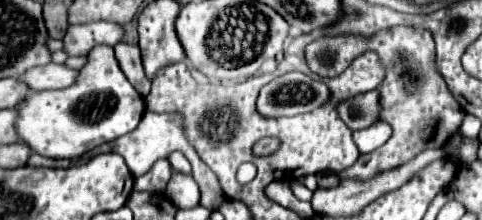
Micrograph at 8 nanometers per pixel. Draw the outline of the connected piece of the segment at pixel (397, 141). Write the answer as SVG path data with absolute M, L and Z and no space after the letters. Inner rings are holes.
M395 26L389 30L377 32L373 38L359 38L359 36L325 36L307 46L307 64L309 68L325 78L333 78L343 72L347 64L365 50L375 50L379 58L387 66L387 76L383 84L377 88L383 96L383 110L381 120L393 126L391 138L371 154L361 154L359 160L343 172L341 178L371 178L377 172L395 168L405 160L413 158L419 150L425 148L439 148L433 144L445 144L447 138L461 126L465 112L459 108L455 98L451 96L445 80L435 72L433 56L435 44L431 32L423 28L409 28L409 26ZM321 56L329 56L331 62L323 62Z

